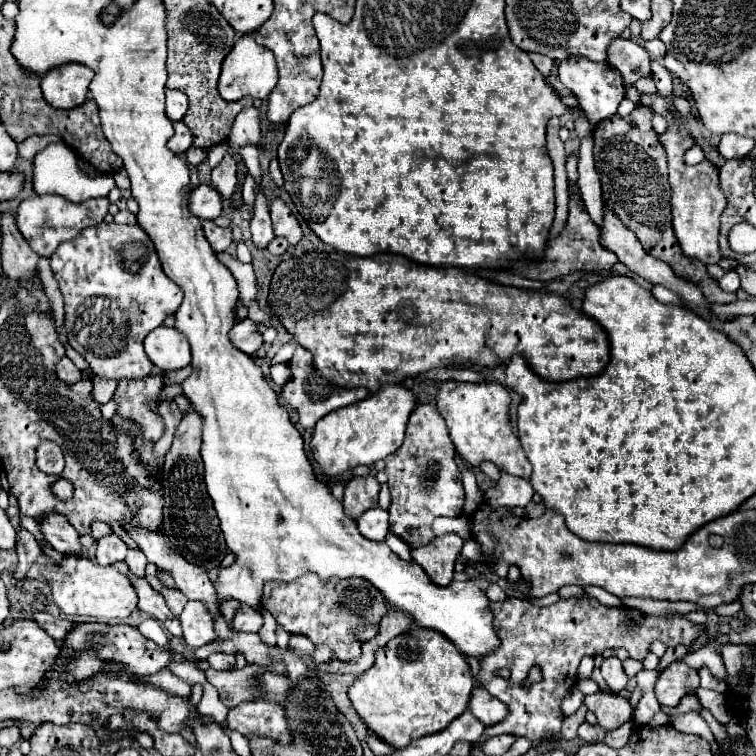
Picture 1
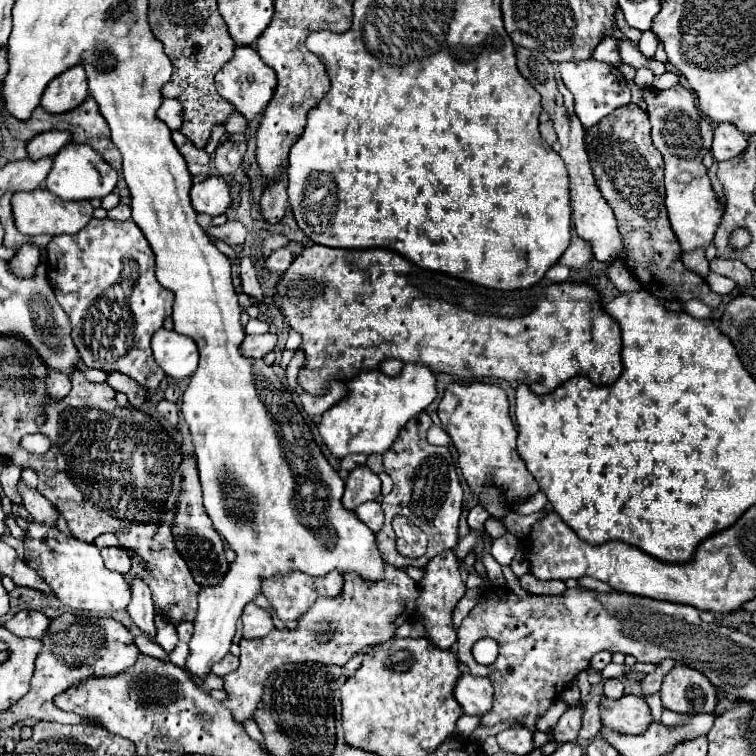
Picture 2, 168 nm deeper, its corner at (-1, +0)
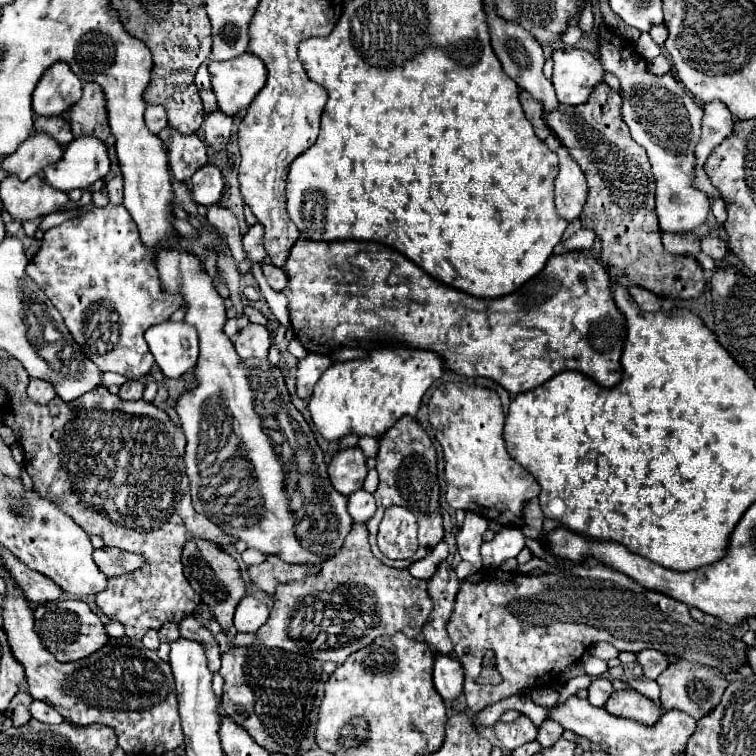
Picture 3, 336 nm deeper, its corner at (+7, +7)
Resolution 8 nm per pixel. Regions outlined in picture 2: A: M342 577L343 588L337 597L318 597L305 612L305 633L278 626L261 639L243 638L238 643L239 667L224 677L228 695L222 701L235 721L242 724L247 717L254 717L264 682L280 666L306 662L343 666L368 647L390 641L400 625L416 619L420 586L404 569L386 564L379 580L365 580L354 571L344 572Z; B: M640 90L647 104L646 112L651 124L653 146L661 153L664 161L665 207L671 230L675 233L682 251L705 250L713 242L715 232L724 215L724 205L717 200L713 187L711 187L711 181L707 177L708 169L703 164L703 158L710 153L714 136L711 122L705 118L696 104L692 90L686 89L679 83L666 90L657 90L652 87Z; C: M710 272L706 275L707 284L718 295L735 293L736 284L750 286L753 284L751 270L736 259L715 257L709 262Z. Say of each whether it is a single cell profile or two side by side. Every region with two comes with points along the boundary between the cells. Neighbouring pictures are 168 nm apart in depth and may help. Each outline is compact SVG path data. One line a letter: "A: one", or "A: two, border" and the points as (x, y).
A: one
B: one
C: two, border (710, 272), (729, 276), (736, 283)

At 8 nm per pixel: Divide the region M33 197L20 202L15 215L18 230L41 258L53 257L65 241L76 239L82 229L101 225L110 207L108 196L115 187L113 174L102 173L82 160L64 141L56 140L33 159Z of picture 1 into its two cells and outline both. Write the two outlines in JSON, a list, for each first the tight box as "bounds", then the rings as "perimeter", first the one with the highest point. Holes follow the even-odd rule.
[{"bounds":[32,140,115,203],"perimeter":[[[56,140],[46,146],[33,159],[32,189],[37,195],[61,195],[73,203],[107,197],[115,187],[113,174],[102,173],[82,160],[64,141]]]},{"bounds":[15,194,110,260],"perimeter":[[[34,194],[33,197],[20,202],[15,222],[24,239],[32,246],[33,251],[36,251],[41,258],[50,260],[61,243],[73,241],[80,235],[82,229],[101,225],[104,217],[109,213],[110,203],[108,196],[88,199],[83,203],[73,203],[61,195]]]}]

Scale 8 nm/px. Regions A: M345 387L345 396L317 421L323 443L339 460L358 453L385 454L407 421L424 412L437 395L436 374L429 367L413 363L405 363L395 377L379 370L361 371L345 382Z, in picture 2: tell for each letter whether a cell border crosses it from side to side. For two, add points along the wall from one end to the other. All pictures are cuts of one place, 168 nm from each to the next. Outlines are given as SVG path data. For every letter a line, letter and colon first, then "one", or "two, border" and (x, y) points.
A: one

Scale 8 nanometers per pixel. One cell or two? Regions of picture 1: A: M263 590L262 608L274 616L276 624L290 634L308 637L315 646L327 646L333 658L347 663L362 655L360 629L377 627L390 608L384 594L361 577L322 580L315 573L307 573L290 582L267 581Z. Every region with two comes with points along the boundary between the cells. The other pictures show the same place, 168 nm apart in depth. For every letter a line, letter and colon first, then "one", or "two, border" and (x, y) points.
A: one

